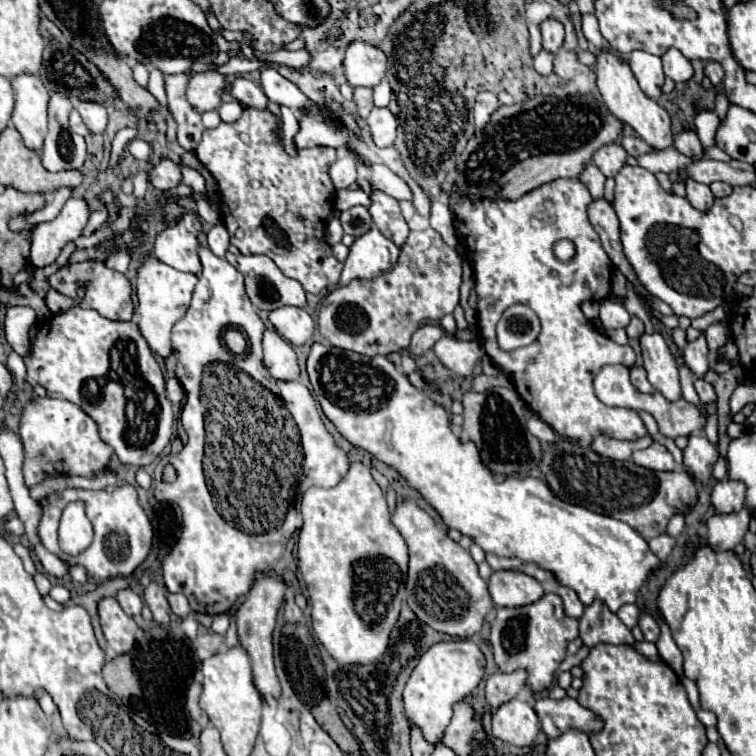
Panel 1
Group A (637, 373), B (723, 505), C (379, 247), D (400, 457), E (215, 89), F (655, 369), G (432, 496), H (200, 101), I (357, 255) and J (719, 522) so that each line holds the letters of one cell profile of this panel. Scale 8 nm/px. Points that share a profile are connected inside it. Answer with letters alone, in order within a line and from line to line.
A
B
C I
D G
E H
F
J

